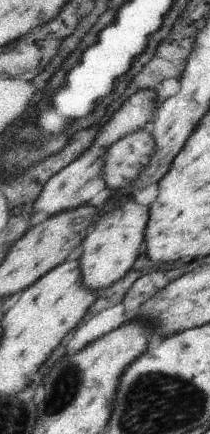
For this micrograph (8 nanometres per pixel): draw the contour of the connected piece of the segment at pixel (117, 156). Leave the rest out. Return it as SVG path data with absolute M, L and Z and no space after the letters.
M149 128L136 130L134 134L114 142L106 150L102 166L102 170L106 170L106 186L120 188L130 184L155 152L156 142Z

